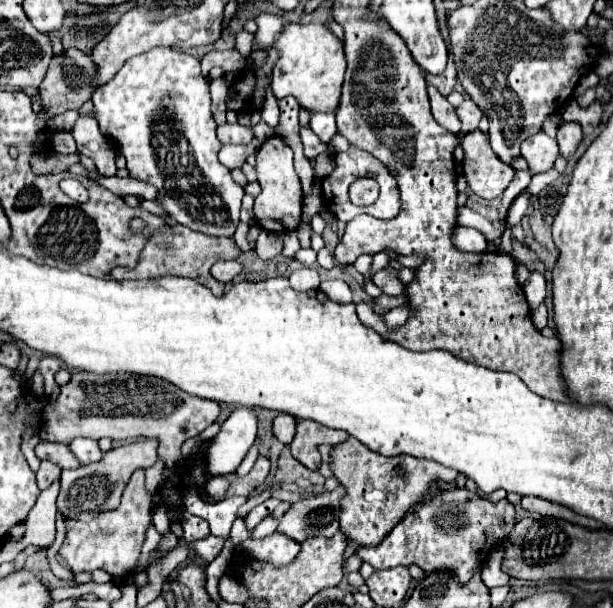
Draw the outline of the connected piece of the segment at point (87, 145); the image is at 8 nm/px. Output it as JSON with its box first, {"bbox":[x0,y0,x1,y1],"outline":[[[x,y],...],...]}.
{"bbox":[72,117,116,175],"outline":[[[94,117],[78,119],[72,129],[72,135],[78,143],[78,151],[90,157],[102,175],[116,175],[116,153],[110,149],[110,145],[98,131],[98,123]]]}

